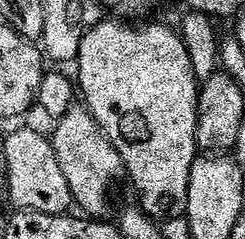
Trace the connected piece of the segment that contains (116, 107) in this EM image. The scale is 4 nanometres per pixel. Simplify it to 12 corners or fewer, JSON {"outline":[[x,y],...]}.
{"outline":[[92,26],[86,110],[142,210],[182,219],[199,92],[178,30]]}

